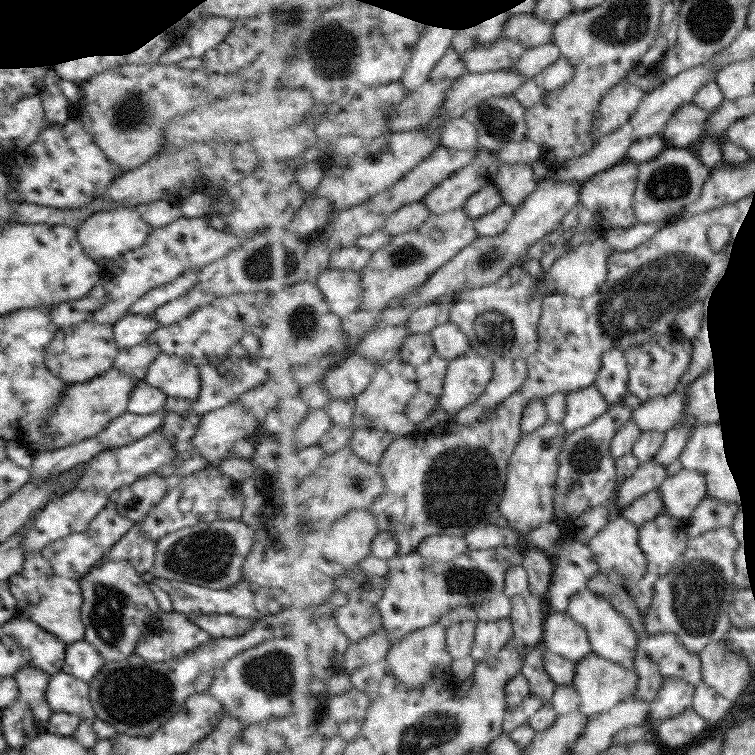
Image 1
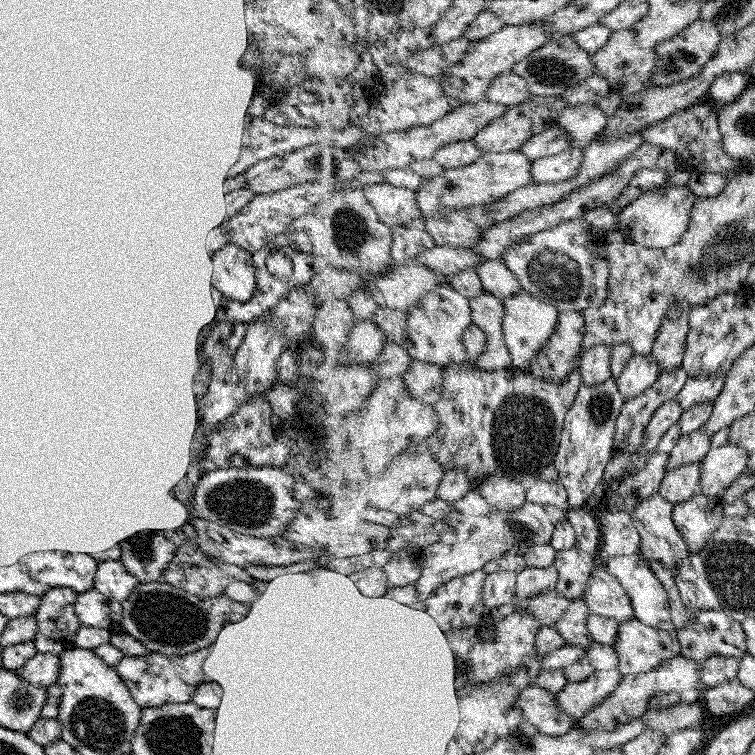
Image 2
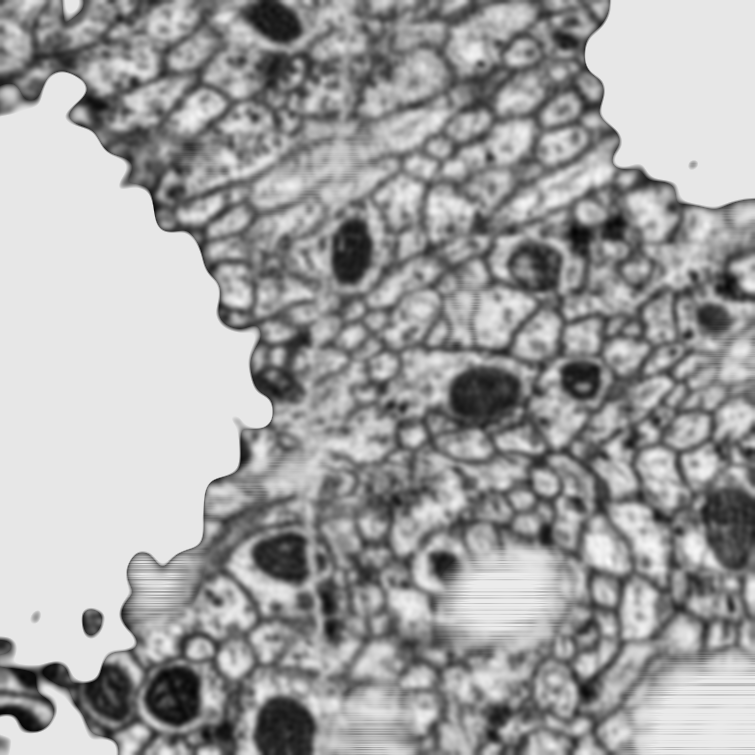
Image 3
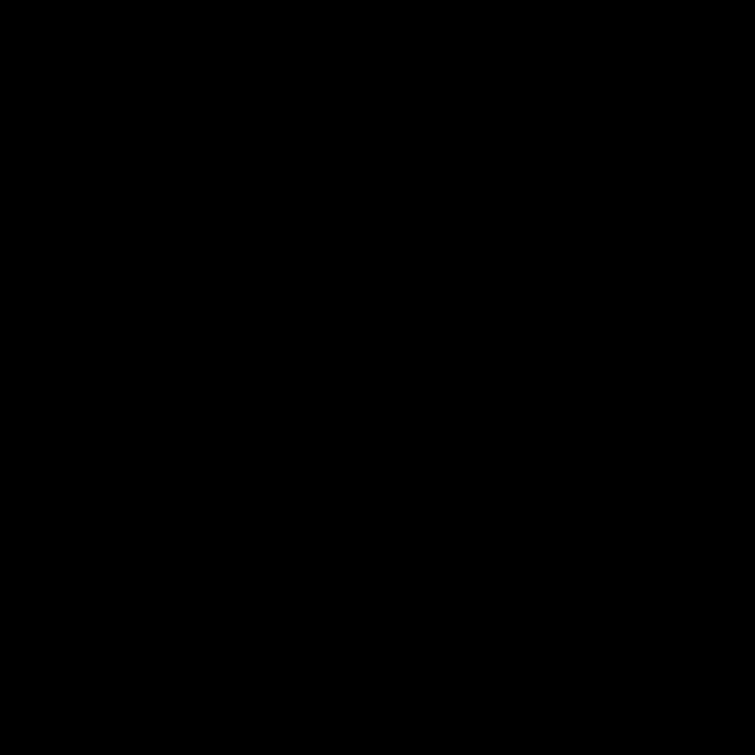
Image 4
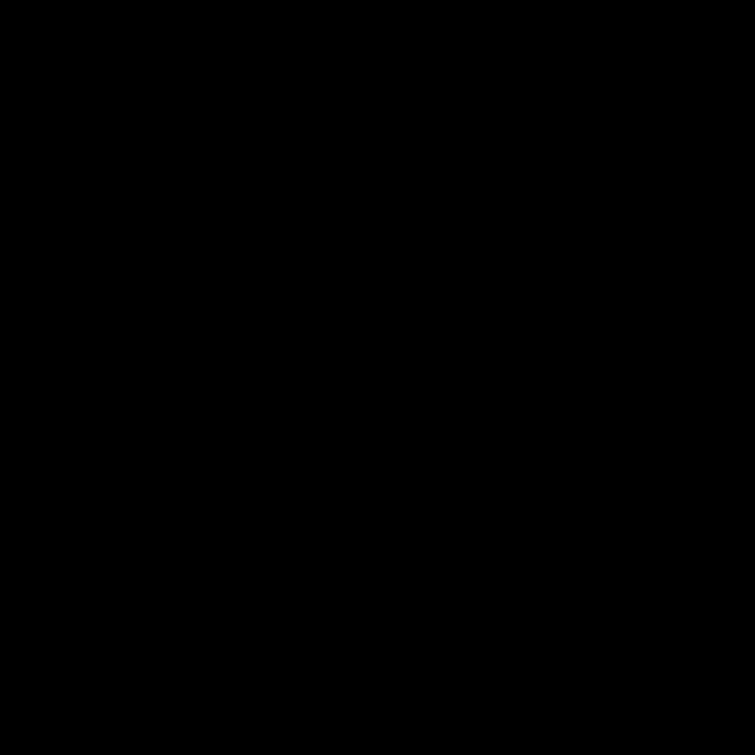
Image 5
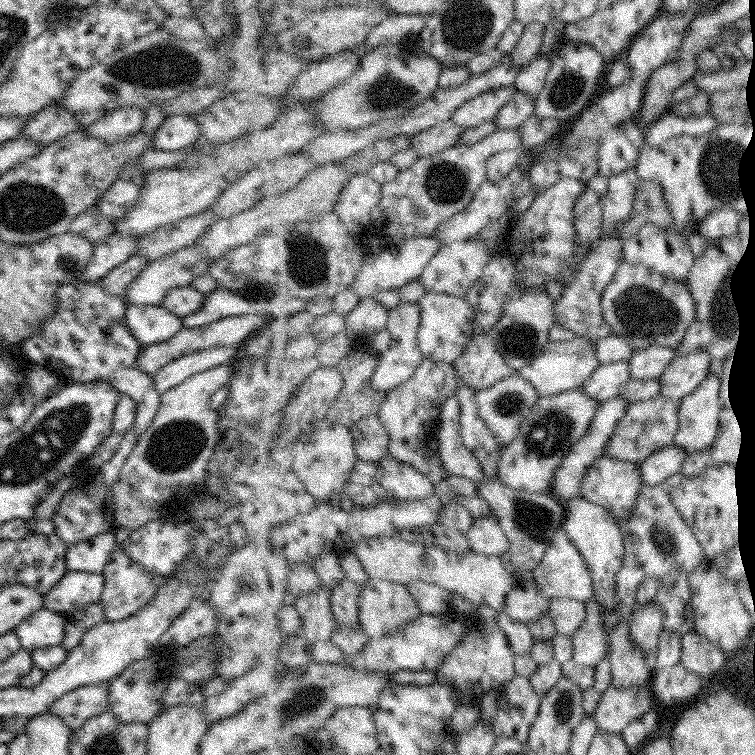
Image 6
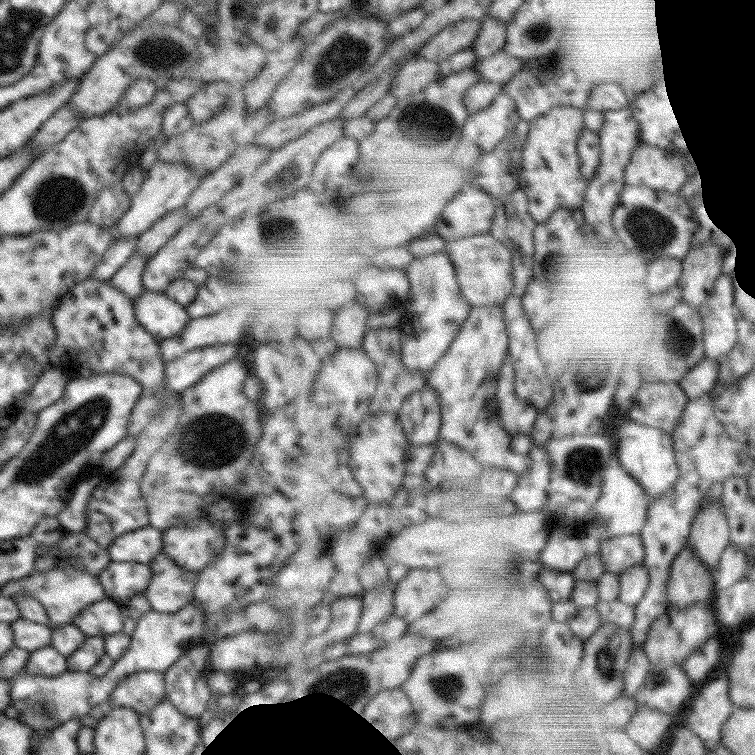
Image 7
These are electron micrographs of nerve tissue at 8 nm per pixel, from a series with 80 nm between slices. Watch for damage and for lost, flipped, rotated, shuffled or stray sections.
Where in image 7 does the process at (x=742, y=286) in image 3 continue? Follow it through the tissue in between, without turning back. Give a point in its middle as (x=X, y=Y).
(x=657, y=168)

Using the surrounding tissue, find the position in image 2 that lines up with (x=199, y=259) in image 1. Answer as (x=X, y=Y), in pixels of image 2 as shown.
(x=253, y=153)

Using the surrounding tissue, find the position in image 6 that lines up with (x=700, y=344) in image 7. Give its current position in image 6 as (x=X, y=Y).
(x=677, y=428)

